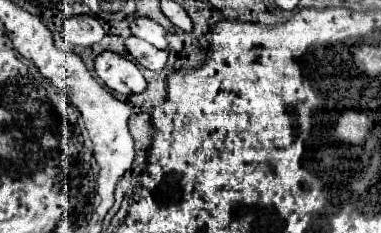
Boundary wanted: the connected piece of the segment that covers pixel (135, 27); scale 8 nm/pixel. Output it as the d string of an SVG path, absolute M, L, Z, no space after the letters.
M146 17L132 19L130 31L132 31L134 37L144 39L144 41L152 43L152 45L158 47L158 49L168 49L168 41L166 41L166 31L164 31L164 27L160 27L160 25L154 23L152 19L146 19Z

